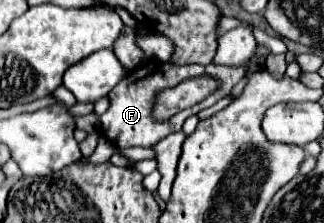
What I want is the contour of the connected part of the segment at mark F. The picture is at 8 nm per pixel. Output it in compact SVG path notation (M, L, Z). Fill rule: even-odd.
M148 60L146 64L142 64L140 68L132 70L108 96L110 96L110 108L100 116L100 134L106 136L112 144L116 144L118 148L132 148L132 146L142 146L142 148L152 148L156 142L160 142L162 138L166 138L172 132L182 130L182 124L188 116L198 114L204 108L210 108L212 104L216 104L220 98L228 96L234 88L234 84L244 76L244 68L226 68L226 66L200 66L200 64L190 64L190 66L172 66L168 62L156 62L156 60ZM198 76L210 76L216 78L220 82L220 86L206 96L202 102L180 110L178 114L174 114L168 120L156 120L152 118L152 108L154 108L154 100L156 94L166 90L166 88L174 88L180 82L184 82L186 78L198 78Z

